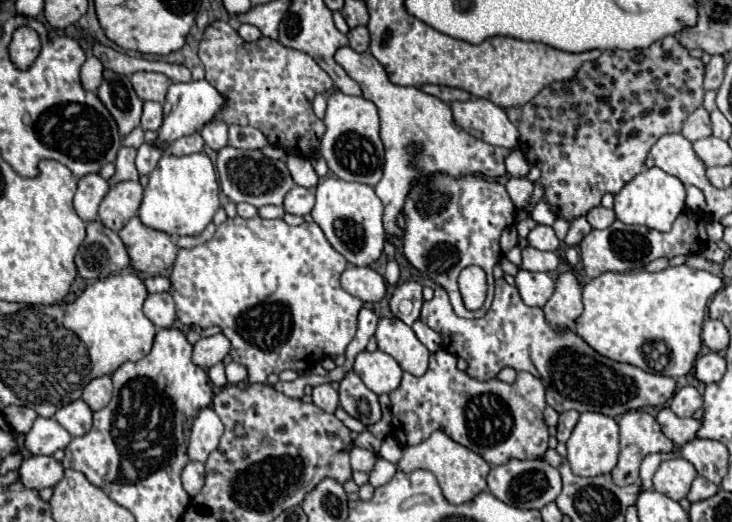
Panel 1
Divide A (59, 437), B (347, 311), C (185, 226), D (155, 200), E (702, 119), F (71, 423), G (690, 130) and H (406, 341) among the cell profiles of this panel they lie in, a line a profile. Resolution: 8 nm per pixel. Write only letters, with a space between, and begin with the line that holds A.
A
B
C D
E G
F
H

